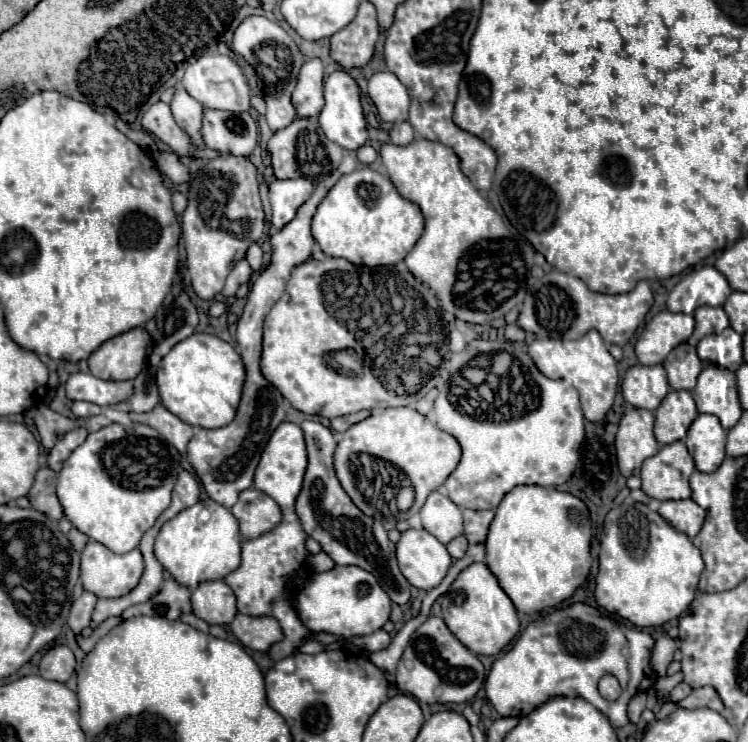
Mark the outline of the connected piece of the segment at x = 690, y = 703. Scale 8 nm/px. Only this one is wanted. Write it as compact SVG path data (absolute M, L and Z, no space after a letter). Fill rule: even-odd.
M700 687L700 689L694 689L686 699L680 701L680 707L686 707L686 709L696 709L696 707L710 707L718 713L726 713L724 709L724 703L720 699L720 695L716 693L714 687Z

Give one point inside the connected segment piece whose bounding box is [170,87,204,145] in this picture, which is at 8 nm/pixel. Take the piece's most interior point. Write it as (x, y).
(187, 111)

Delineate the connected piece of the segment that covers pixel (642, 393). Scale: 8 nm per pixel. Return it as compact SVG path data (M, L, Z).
M634 365L626 371L622 381L624 399L638 409L658 409L668 393L666 371L662 365Z

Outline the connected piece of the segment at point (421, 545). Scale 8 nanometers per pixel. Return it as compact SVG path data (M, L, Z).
M408 529L396 545L402 575L418 589L430 591L446 577L452 557L446 547L424 529Z

